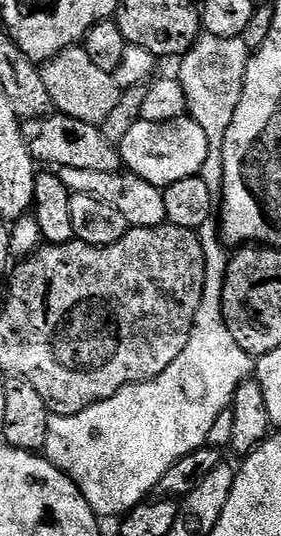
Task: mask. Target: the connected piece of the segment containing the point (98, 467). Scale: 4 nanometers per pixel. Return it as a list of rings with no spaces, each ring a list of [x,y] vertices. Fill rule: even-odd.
[[[216,222],[205,223],[199,234],[205,262],[203,301],[199,301],[199,313],[195,313],[195,325],[191,329],[187,349],[183,349],[183,353],[179,353],[179,357],[175,357],[175,361],[171,361],[171,365],[159,373],[159,377],[144,379],[141,383],[128,383],[119,389],[119,393],[115,393],[115,397],[91,405],[78,415],[50,418],[47,425],[47,445],[43,452],[45,458],[54,463],[63,474],[69,475],[71,481],[75,481],[83,497],[87,497],[87,505],[91,505],[99,517],[124,517],[131,508],[146,502],[148,495],[145,494],[156,488],[157,482],[164,477],[167,469],[171,469],[171,465],[175,465],[175,461],[206,446],[208,434],[219,415],[232,408],[235,389],[239,389],[242,381],[254,374],[254,356],[239,349],[239,344],[235,337],[231,337],[231,329],[227,329],[227,321],[223,317],[224,281],[231,258],[230,248]]]

